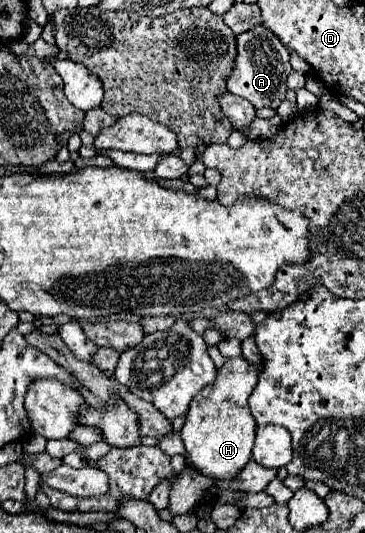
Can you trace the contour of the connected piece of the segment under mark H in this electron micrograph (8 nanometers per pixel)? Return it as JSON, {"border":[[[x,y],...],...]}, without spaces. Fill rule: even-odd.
{"border":[[[225,358],[225,364],[217,370],[215,382],[191,400],[187,422],[179,434],[187,448],[187,460],[197,472],[209,478],[233,478],[251,460],[257,424],[247,398],[257,384],[257,376],[257,368],[245,358]]]}

